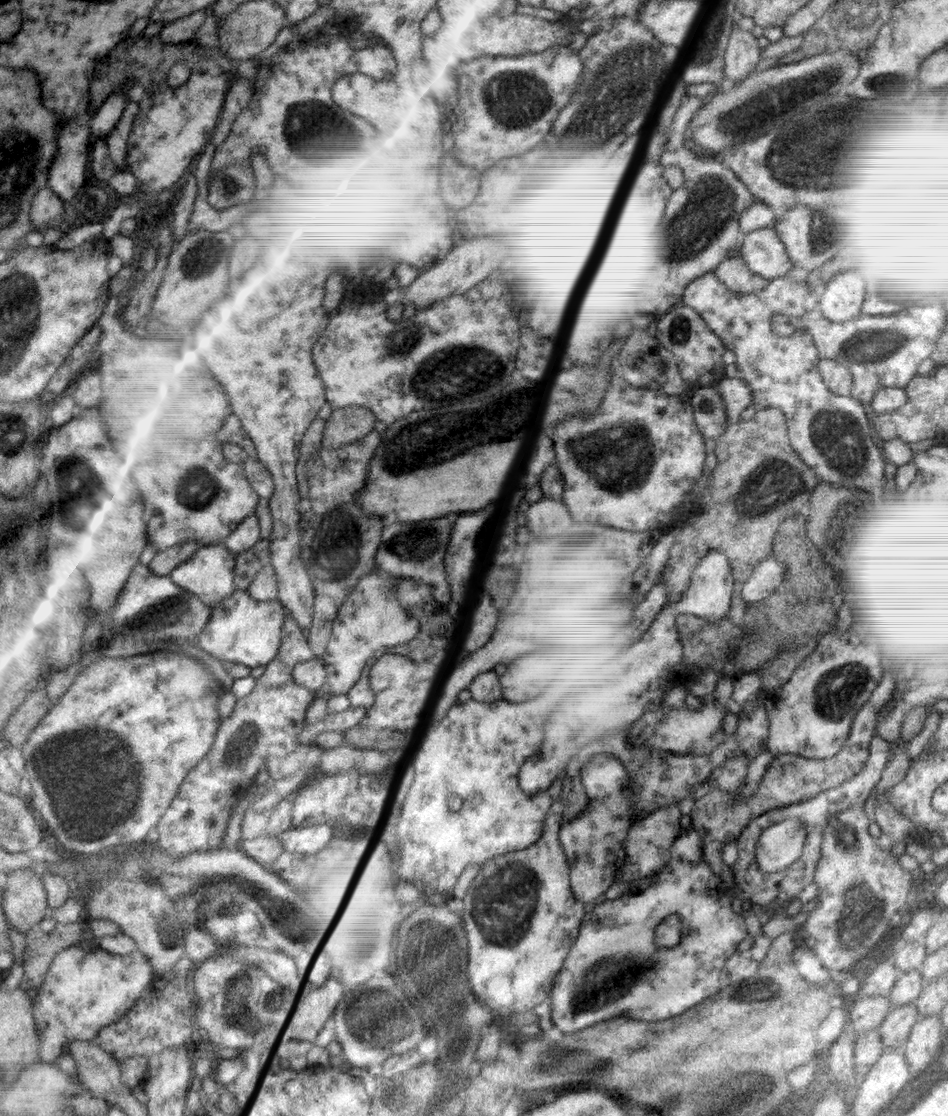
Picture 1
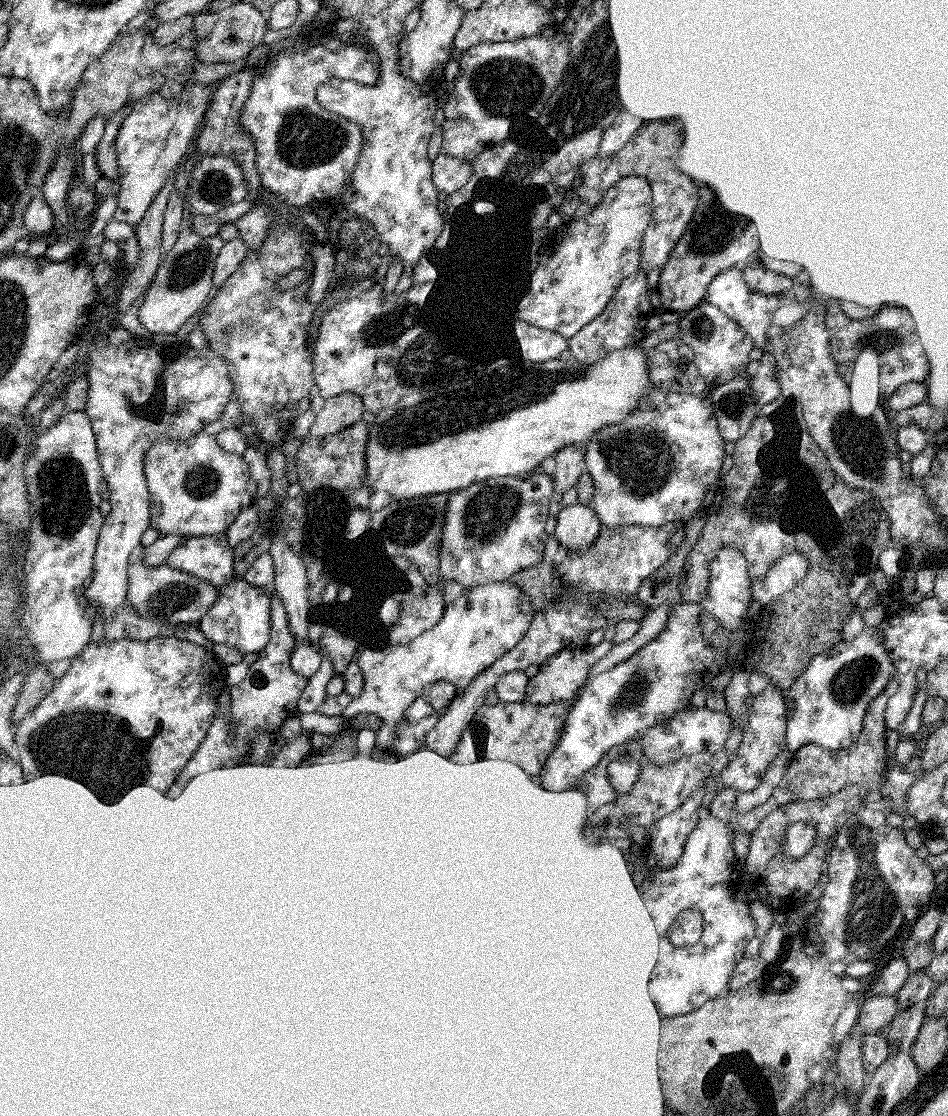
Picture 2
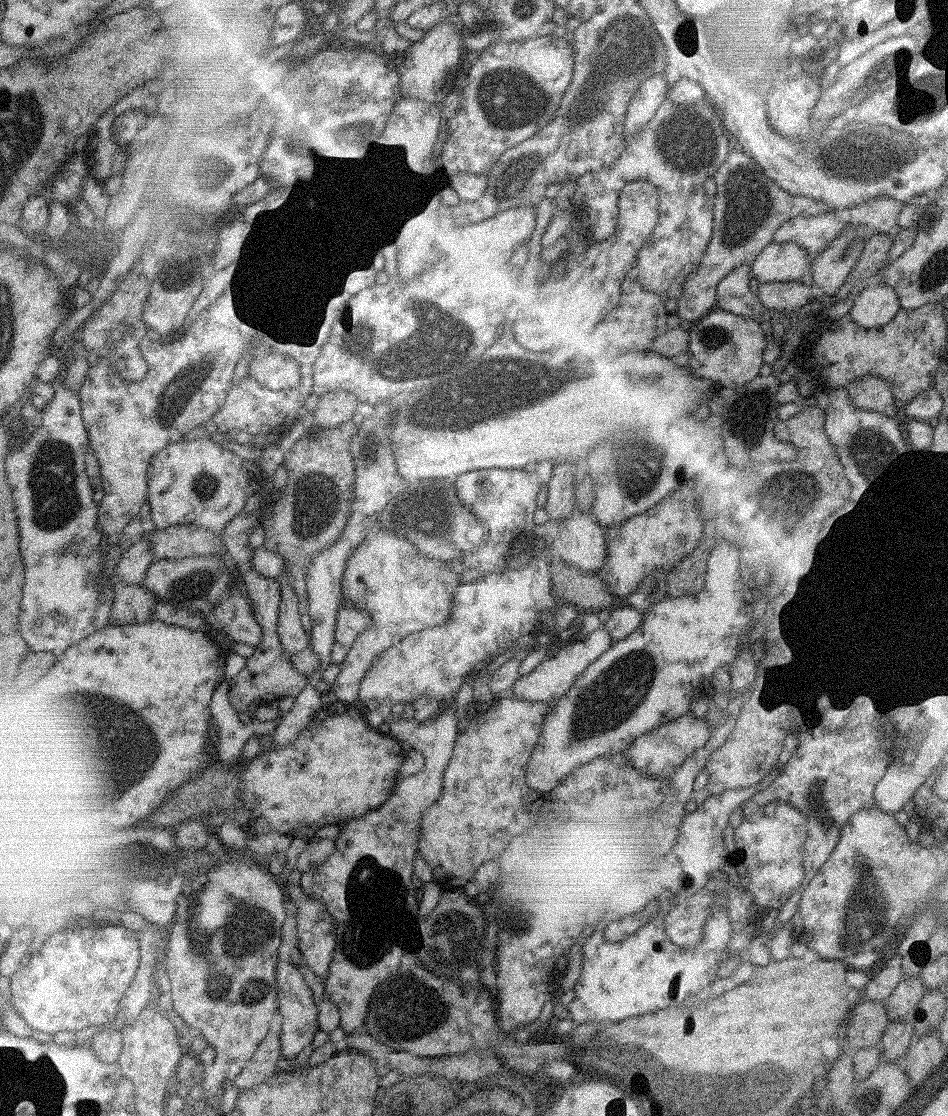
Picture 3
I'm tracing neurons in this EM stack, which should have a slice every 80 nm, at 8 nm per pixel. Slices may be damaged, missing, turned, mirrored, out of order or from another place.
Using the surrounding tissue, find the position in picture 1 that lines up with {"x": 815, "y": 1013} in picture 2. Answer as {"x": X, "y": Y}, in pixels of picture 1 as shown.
{"x": 804, "y": 1020}

